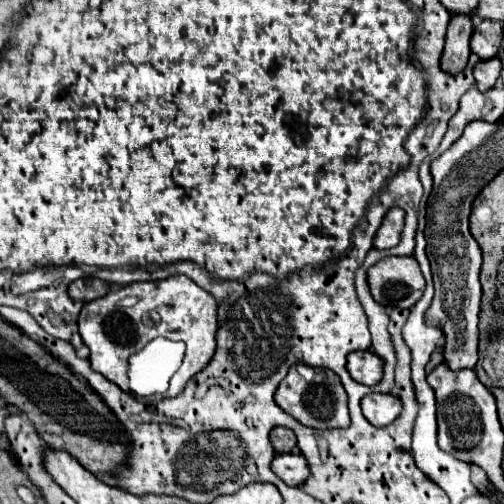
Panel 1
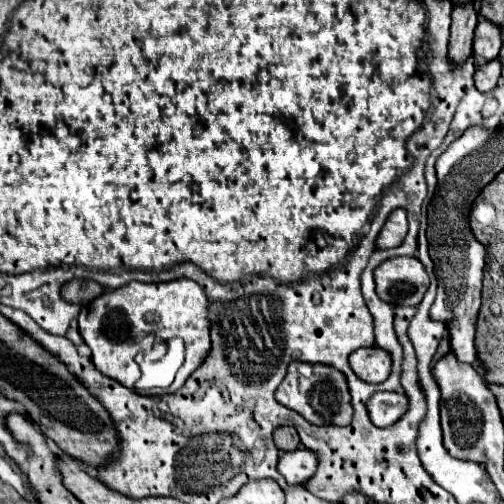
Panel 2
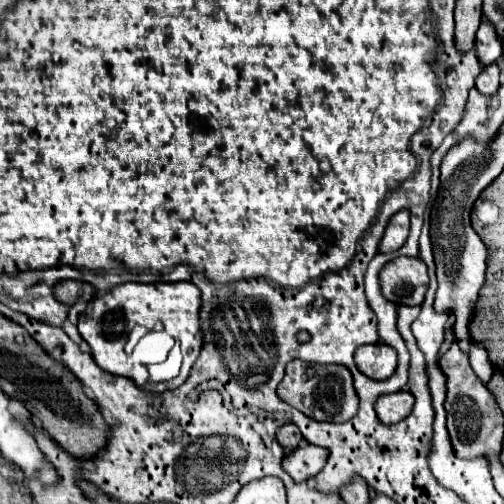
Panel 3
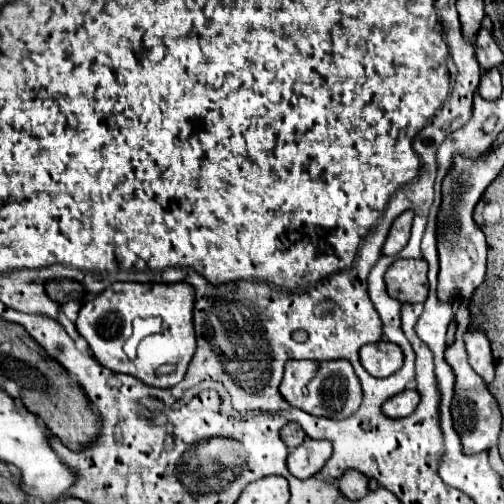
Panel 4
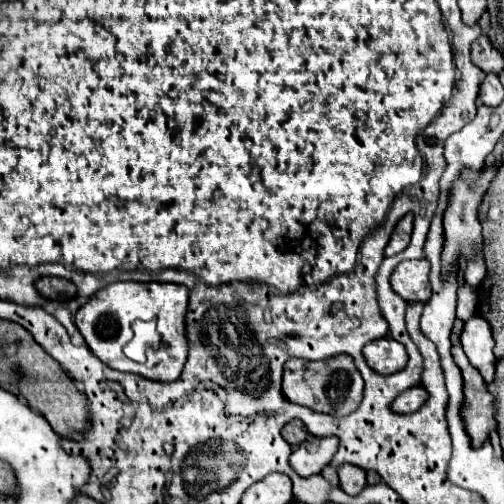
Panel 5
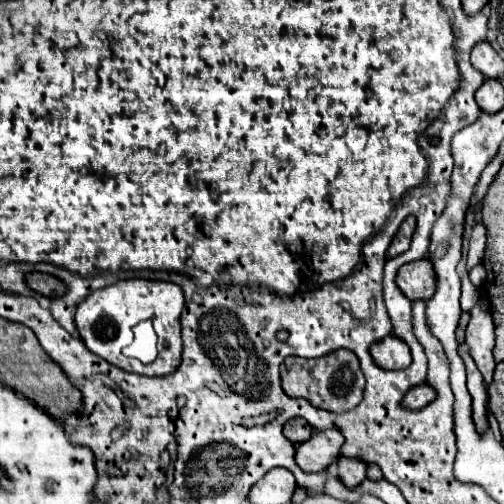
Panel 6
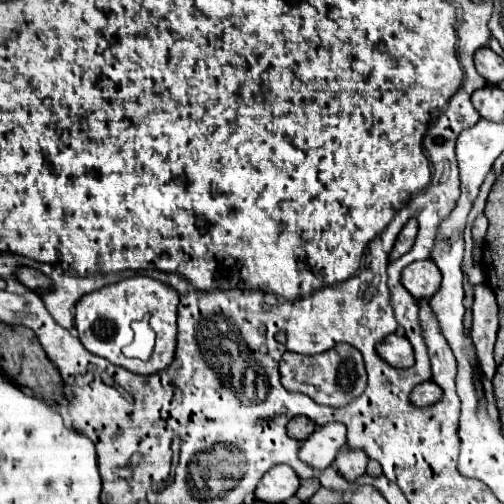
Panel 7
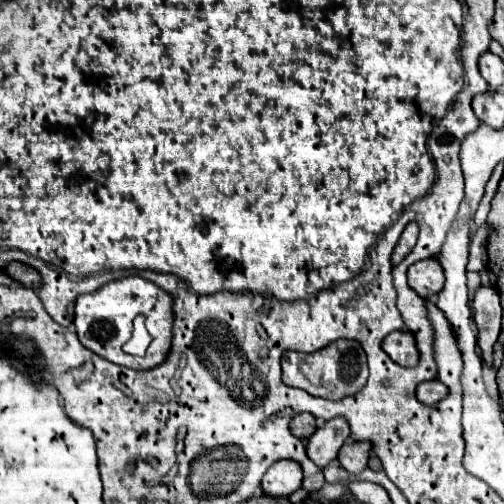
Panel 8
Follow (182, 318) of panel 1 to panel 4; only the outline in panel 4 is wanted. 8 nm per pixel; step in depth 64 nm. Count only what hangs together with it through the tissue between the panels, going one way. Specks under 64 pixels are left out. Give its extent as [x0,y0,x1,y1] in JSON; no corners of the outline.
[76,282,196,388]

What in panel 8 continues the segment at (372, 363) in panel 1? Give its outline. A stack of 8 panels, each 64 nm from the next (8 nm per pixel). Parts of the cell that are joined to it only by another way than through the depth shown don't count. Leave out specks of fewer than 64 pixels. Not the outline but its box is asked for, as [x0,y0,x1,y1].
[382,332,418,366]

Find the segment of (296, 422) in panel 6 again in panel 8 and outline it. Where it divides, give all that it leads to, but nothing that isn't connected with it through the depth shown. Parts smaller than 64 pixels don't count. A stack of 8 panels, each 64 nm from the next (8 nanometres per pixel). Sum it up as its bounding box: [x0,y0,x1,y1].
[290,414,318,440]

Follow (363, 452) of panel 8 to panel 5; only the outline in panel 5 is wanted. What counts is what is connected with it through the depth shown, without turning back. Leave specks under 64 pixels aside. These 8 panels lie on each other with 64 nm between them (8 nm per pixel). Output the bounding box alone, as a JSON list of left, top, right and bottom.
[338,464,366,496]

